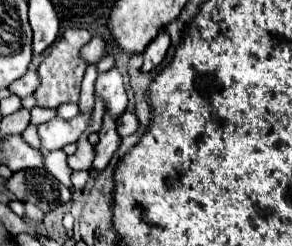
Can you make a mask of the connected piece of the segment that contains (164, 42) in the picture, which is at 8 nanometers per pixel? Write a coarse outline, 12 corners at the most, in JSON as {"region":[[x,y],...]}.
{"region":[[166,31],[144,49],[142,71],[148,73],[162,63],[170,37]]}

